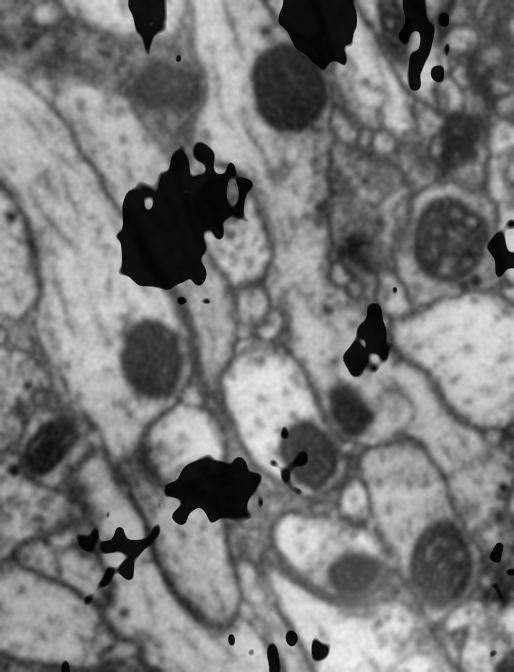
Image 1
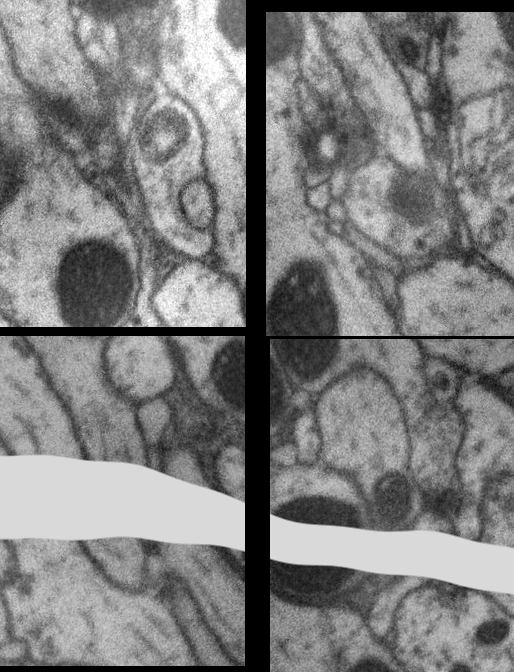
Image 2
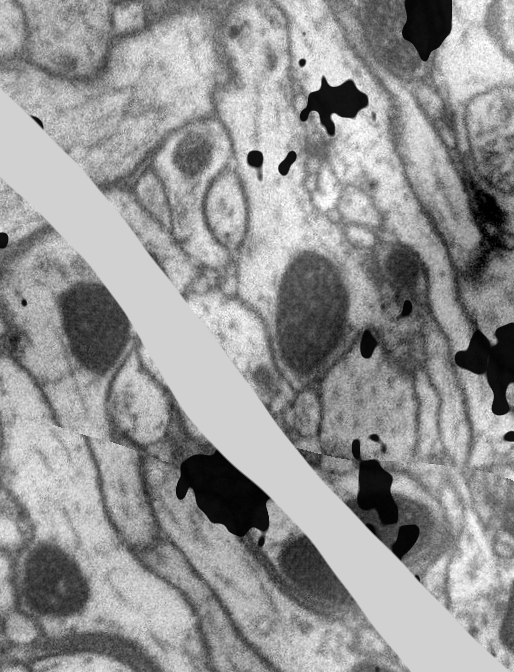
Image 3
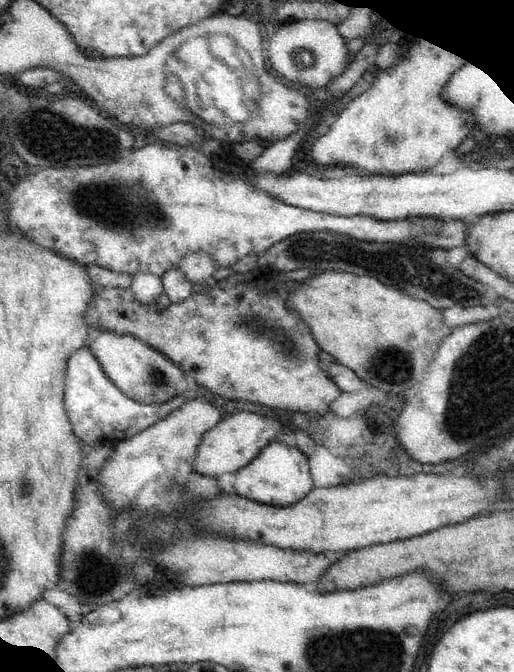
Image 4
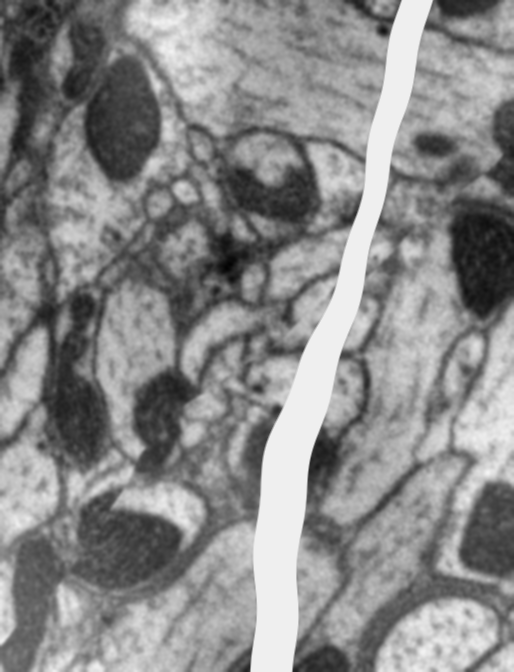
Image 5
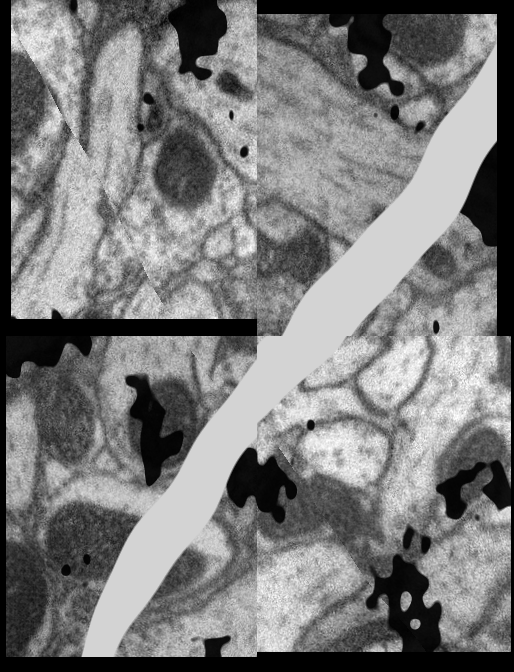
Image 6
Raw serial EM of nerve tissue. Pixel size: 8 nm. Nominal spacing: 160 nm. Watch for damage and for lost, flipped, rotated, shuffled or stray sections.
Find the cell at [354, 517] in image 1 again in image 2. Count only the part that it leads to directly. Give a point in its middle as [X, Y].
[306, 433]

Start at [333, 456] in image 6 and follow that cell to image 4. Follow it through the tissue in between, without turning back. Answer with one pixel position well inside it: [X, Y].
[280, 475]

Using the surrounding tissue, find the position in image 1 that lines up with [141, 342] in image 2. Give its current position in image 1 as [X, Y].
[205, 419]

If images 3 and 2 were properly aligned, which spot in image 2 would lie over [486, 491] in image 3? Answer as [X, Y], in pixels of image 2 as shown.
[446, 482]

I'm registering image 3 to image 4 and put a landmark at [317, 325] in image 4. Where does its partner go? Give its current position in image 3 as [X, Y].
[341, 342]

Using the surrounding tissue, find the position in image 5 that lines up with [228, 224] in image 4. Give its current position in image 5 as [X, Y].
[97, 221]

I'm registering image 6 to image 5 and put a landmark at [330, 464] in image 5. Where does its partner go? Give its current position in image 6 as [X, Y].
[344, 523]

